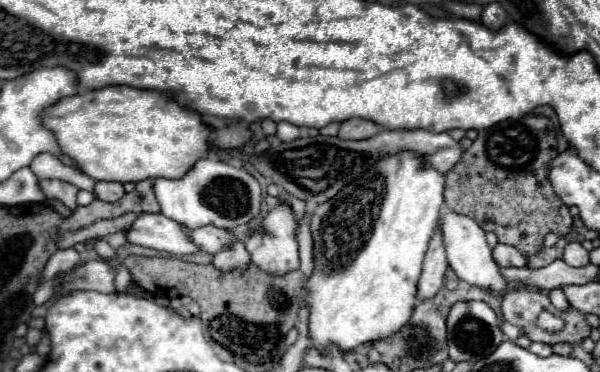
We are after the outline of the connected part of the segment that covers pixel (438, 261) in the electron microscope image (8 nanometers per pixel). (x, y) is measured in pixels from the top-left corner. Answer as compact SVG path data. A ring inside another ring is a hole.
M440 227L434 231L434 237L430 239L428 245L428 253L424 259L424 267L422 267L422 275L418 281L418 297L426 299L426 297L434 297L434 293L442 287L444 283L444 273L446 273L448 261L446 261L446 249L444 249L444 241L442 241L442 231Z

